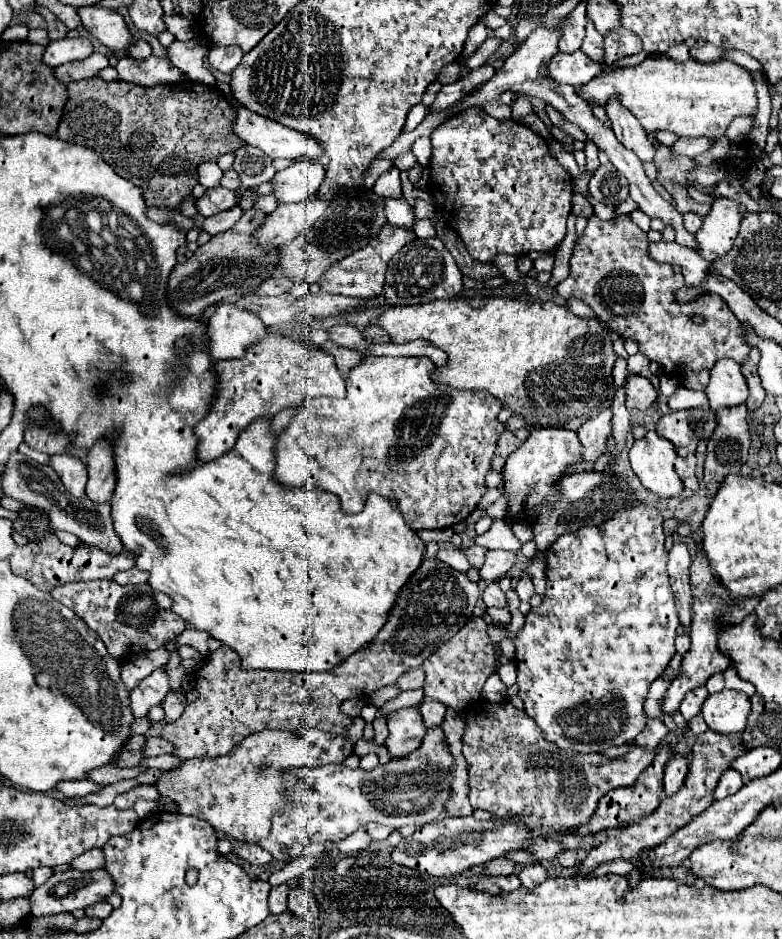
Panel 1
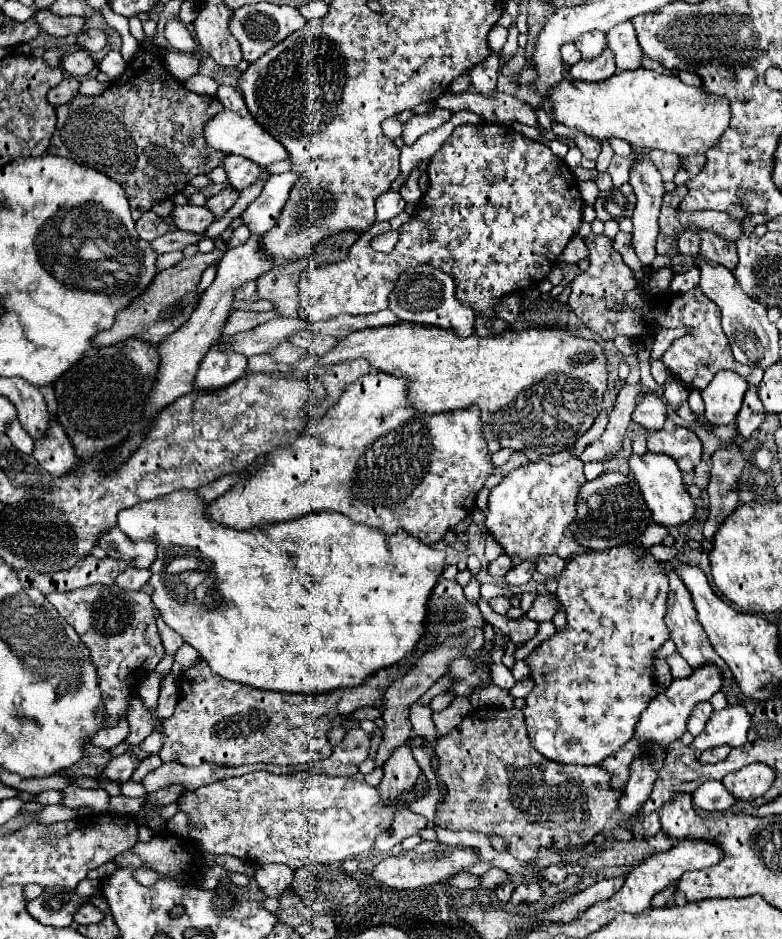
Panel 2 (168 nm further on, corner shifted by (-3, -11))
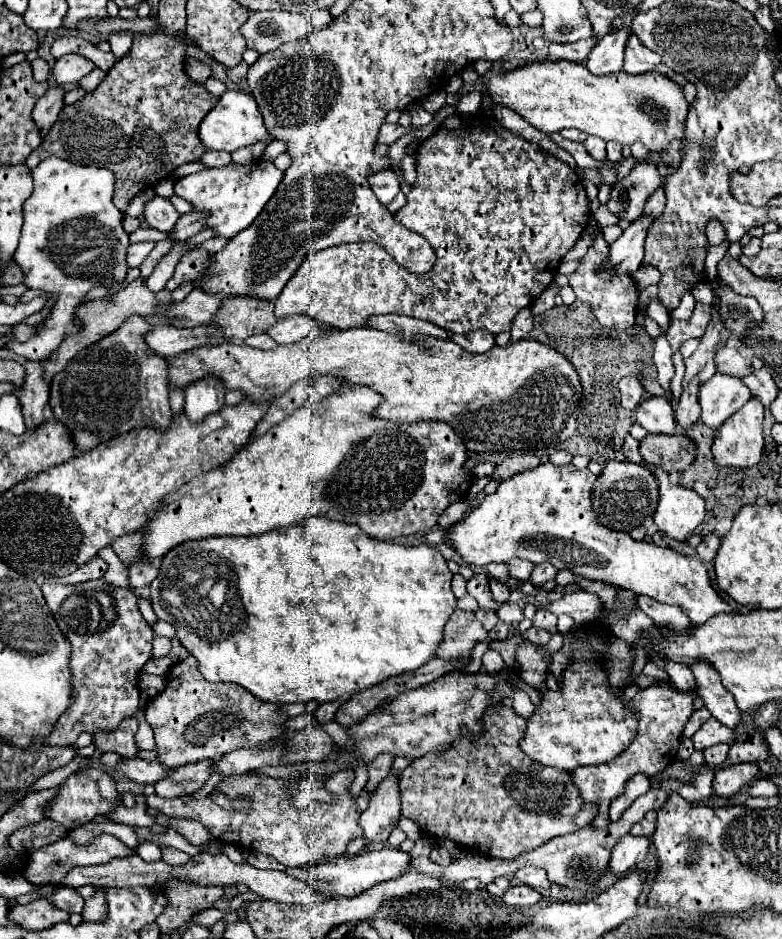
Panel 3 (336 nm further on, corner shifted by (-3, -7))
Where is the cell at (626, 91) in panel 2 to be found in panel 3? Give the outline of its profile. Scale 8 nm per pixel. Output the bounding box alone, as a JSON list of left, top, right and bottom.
[487,60,689,150]

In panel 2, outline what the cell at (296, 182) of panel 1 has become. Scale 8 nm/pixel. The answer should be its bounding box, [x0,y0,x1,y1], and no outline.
[239,172,297,234]

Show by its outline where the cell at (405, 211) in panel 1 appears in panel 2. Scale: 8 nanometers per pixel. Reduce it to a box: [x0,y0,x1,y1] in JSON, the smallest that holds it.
[375,190,405,220]

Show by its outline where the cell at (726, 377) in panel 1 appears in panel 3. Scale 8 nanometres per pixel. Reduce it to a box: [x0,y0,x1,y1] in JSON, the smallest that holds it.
[699,372,751,430]

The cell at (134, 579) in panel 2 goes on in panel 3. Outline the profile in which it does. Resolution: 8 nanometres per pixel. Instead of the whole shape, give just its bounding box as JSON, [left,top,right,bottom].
[127,560,159,588]

